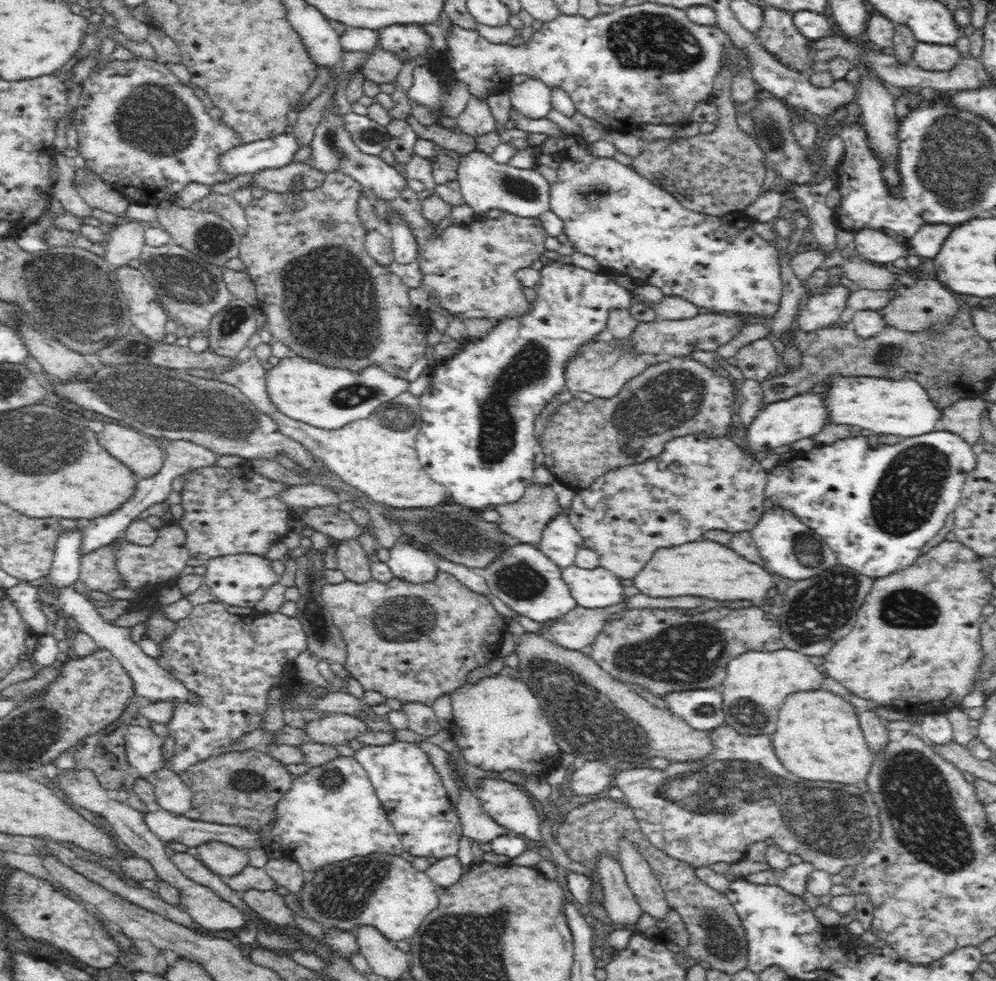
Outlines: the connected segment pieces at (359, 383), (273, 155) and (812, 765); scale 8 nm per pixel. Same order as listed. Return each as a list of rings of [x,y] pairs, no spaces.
[[[296,354],[276,360],[273,367],[267,372],[266,380],[272,402],[284,414],[324,430],[341,429],[348,426],[348,424],[352,424],[352,422],[356,422],[356,420],[364,420],[370,414],[384,407],[387,401],[396,398],[400,393],[409,389],[409,382],[405,378],[397,379],[390,376],[378,362],[365,365],[360,372],[352,372],[348,368],[328,368],[328,365],[318,364],[314,360]]]
[[[279,133],[272,138],[246,142],[244,146],[235,148],[231,154],[224,156],[224,165],[232,173],[240,175],[277,169],[293,163],[300,147],[302,144],[296,133]]]
[[[823,689],[788,696],[778,732],[771,735],[776,754],[790,772],[806,780],[849,785],[866,781],[876,760],[866,744],[859,711],[847,697]]]

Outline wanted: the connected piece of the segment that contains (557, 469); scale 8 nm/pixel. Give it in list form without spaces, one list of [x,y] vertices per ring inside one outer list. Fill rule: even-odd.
[[[680,355],[662,360],[660,363],[656,363],[655,366],[648,367],[647,371],[644,371],[642,375],[638,375],[624,390],[620,391],[618,396],[604,399],[595,398],[593,401],[586,403],[580,399],[574,399],[572,404],[563,403],[550,415],[550,420],[545,424],[546,432],[543,432],[543,436],[540,441],[540,447],[545,454],[544,466],[548,470],[551,470],[558,478],[558,480],[566,483],[568,488],[573,488],[575,491],[586,488],[592,480],[597,476],[603,475],[608,471],[611,471],[615,467],[624,464],[632,464],[638,462],[644,462],[649,458],[658,456],[662,452],[665,442],[668,442],[672,437],[684,436],[692,433],[706,433],[707,436],[723,436],[724,430],[731,424],[731,416],[733,414],[734,389],[735,384],[730,377],[722,377],[718,371],[712,369],[712,367],[706,366],[706,364],[695,360],[690,355]]]

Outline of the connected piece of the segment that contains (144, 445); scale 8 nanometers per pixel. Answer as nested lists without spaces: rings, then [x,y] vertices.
[[[106,424],[100,432],[100,444],[120,462],[128,465],[137,476],[148,478],[162,468],[162,452],[139,430],[130,426]]]

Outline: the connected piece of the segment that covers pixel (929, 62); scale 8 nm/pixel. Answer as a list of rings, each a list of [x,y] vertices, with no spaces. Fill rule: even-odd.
[[[918,41],[910,58],[920,69],[926,71],[948,71],[954,68],[962,59],[957,48],[940,47],[936,44],[927,44]]]

